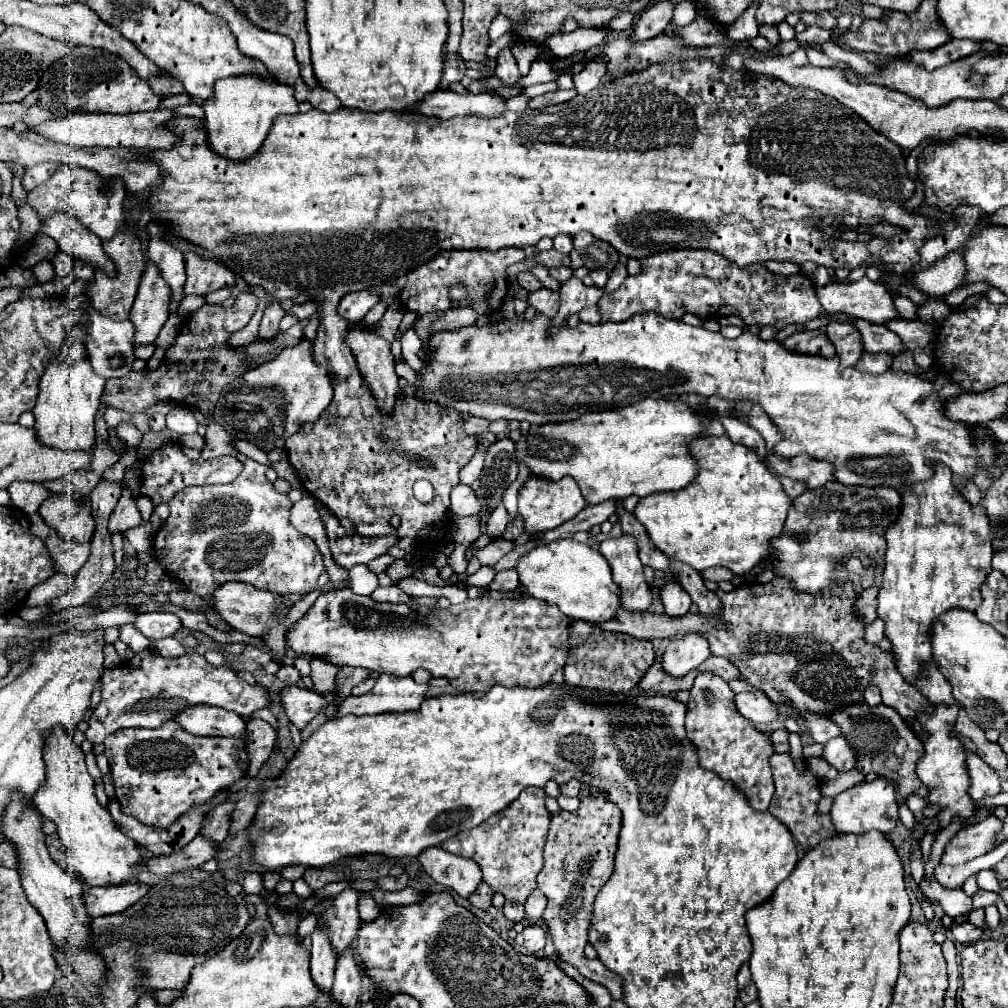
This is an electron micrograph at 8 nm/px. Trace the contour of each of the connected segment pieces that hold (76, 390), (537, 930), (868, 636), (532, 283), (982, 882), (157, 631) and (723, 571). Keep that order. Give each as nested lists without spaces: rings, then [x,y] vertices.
[[[75,327],[67,335],[67,343],[57,355],[57,359],[45,369],[39,381],[39,397],[33,409],[35,433],[39,441],[47,447],[67,449],[67,451],[89,451],[95,445],[93,417],[99,409],[101,395],[105,389],[103,377],[93,373],[83,345],[83,329]]]
[[[529,925],[523,929],[523,939],[525,939],[525,949],[531,955],[537,955],[545,947],[545,929],[539,925]]]
[[[877,618],[871,625],[865,629],[865,641],[870,644],[877,644],[885,637],[885,623],[881,618]]]
[[[529,271],[519,273],[519,275],[517,275],[517,283],[519,283],[523,289],[527,289],[527,291],[537,291],[537,289],[543,287],[541,281],[537,281]]]
[[[987,869],[987,871],[979,871],[977,873],[977,883],[981,889],[987,889],[987,891],[999,891],[999,881],[995,877],[995,871]]]
[[[155,611],[155,613],[143,613],[139,615],[139,621],[135,621],[135,627],[149,639],[165,639],[173,637],[181,629],[181,619],[175,613],[169,611]]]
[[[711,567],[701,572],[701,576],[704,580],[720,582],[730,581],[736,574],[725,567]]]

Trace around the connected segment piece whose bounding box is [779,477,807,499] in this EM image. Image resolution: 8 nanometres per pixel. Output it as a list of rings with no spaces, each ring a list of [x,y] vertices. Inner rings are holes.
[[[779,477],[779,481],[781,481],[781,485],[783,485],[783,491],[785,491],[791,499],[799,497],[799,495],[807,489],[801,481],[791,481],[789,477]]]

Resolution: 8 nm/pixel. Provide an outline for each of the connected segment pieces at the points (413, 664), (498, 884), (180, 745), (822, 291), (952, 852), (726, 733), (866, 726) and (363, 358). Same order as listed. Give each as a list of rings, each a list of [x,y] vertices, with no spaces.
[[[351,589],[319,595],[311,609],[285,633],[285,643],[295,655],[325,659],[337,667],[363,667],[375,675],[389,673],[407,677],[415,669],[425,667],[433,677],[447,677],[459,691],[489,691],[493,685],[503,687],[541,687],[551,675],[567,663],[569,619],[553,605],[543,605],[529,595],[509,595],[503,591],[487,591],[477,599],[467,599],[449,609],[421,607],[417,613],[407,605],[377,603],[371,597],[355,595]]]
[[[529,787],[511,805],[507,805],[507,809],[491,815],[487,821],[483,821],[483,825],[443,841],[441,847],[453,855],[473,859],[481,867],[483,881],[491,887],[491,891],[505,897],[503,915],[509,919],[509,923],[519,923],[525,917],[523,903],[537,887],[535,879],[543,867],[543,845],[547,839],[549,821],[551,815],[545,809],[545,791],[541,787]]]
[[[173,720],[163,723],[159,729],[119,729],[111,733],[105,739],[105,757],[109,759],[115,797],[121,805],[121,811],[135,817],[143,825],[155,827],[169,827],[191,807],[203,805],[217,791],[227,789],[243,779],[249,767],[241,737],[195,737],[191,733],[183,733],[183,729],[179,729],[179,724]]]
[[[867,277],[853,283],[829,283],[825,287],[817,287],[815,293],[829,315],[845,313],[879,325],[889,319],[897,319],[893,295],[887,293],[883,285],[873,283]]]
[[[991,815],[981,823],[975,823],[975,825],[961,829],[945,845],[941,863],[961,865],[961,863],[967,863],[979,855],[985,855],[987,851],[993,849],[995,833],[999,831],[999,825],[1001,825],[1001,821],[995,815]]]
[[[711,671],[697,673],[687,705],[687,739],[697,747],[699,765],[703,769],[713,771],[725,781],[731,781],[747,797],[755,811],[767,811],[773,797],[773,777],[769,767],[773,745],[765,733],[753,729],[745,717],[735,713],[735,705],[731,705],[733,697],[735,693],[729,689],[727,681]]]
[[[865,701],[847,705],[845,709],[837,709],[829,715],[831,721],[835,721],[841,729],[841,735],[849,741],[851,749],[857,755],[855,769],[861,773],[877,773],[891,781],[895,787],[899,787],[899,793],[903,799],[917,793],[919,797],[929,795],[929,787],[917,777],[915,765],[923,757],[923,743],[913,733],[913,729],[905,723],[905,719],[887,705],[869,707]]]
[[[351,327],[347,345],[355,355],[365,383],[377,399],[379,411],[383,415],[391,415],[395,409],[399,377],[395,373],[395,359],[389,343],[373,333],[367,333],[363,327]]]

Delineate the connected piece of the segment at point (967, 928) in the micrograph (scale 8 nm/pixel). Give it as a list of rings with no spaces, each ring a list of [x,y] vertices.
[[[965,921],[965,923],[959,923],[959,925],[953,925],[951,927],[951,937],[963,945],[969,945],[969,943],[975,943],[981,939],[979,935],[979,927],[975,927],[973,923]]]

